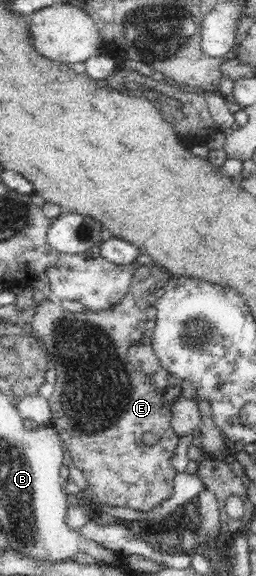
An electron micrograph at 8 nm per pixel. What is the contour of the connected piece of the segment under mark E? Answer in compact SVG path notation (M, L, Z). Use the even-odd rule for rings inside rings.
M154 262L149 266L140 264L136 269L133 277L133 282L131 288L128 289L128 293L121 299L120 303L114 305L114 307L108 307L102 311L84 311L80 312L69 312L64 311L64 308L61 306L60 301L57 301L55 298L49 297L37 305L37 313L34 315L31 323L28 324L28 329L32 335L34 335L46 349L46 351L52 356L54 360L54 369L57 372L56 381L54 383L54 391L50 398L48 399L49 408L51 409L51 420L49 421L50 425L58 432L62 443L68 445L71 451L71 457L73 458L72 465L80 469L83 473L86 481L88 482L89 487L92 488L94 497L100 503L103 503L108 506L116 507L130 507L130 509L145 512L154 509L157 505L160 505L162 501L166 501L173 492L173 481L177 471L169 463L170 457L173 456L174 451L178 445L179 436L176 435L176 432L172 429L171 426L171 406L167 404L166 399L164 398L164 389L158 388L152 380L152 376L138 372L128 361L128 349L132 345L142 343L142 333L144 333L144 323L148 321L146 316L146 309L148 306L153 304L151 293L153 293L160 284L160 279L168 281L171 277L171 273L163 268L160 264ZM142 433L156 433L160 437L160 443L156 447L146 447L142 443Z

